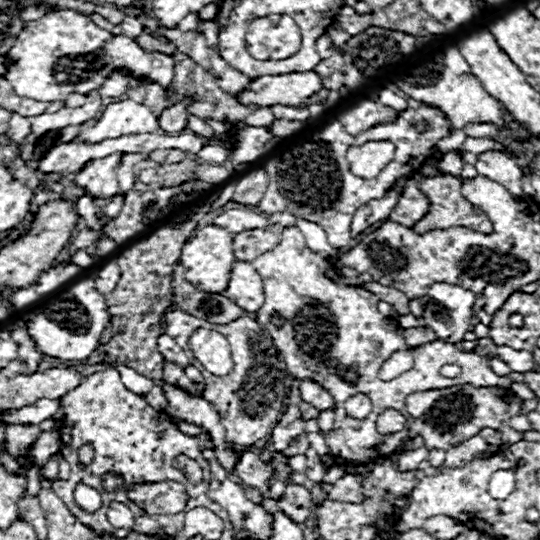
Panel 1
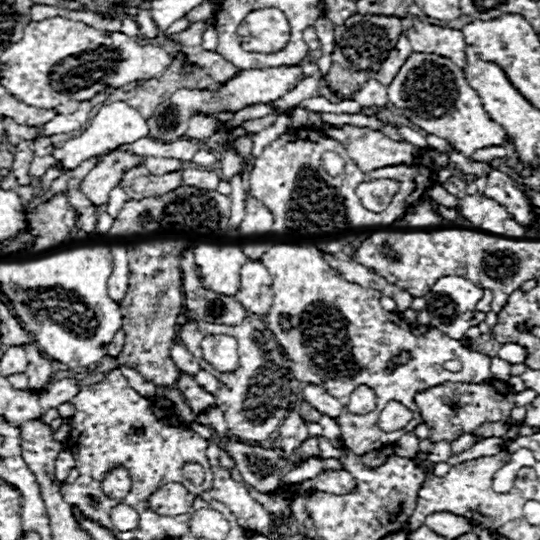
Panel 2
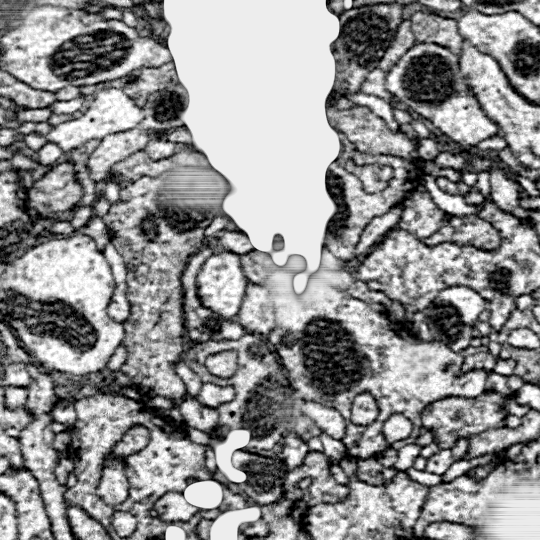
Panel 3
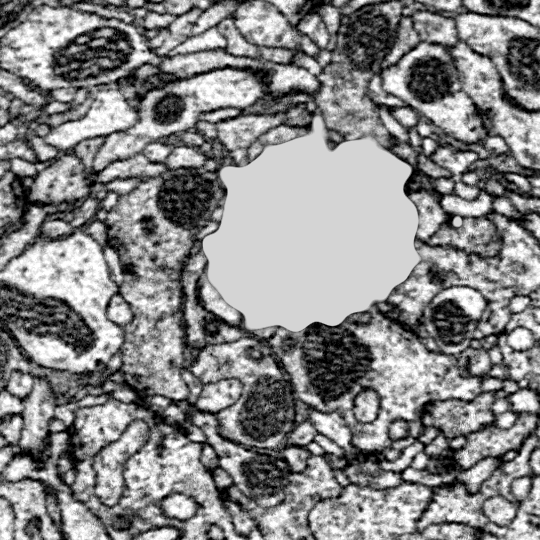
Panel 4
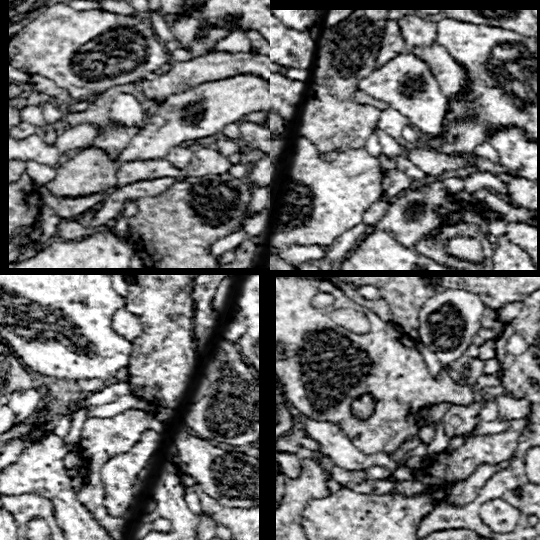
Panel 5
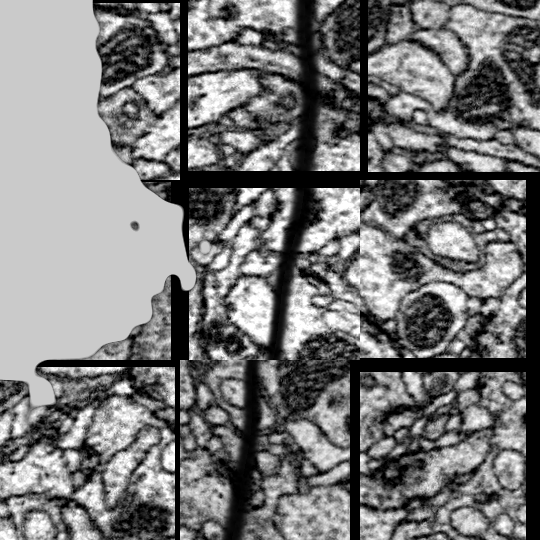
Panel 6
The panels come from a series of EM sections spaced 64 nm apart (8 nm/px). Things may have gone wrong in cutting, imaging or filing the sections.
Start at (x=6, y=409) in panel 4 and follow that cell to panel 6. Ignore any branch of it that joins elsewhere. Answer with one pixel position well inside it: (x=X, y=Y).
(x=0, y=436)

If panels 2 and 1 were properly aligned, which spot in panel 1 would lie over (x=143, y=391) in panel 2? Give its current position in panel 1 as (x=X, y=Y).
(x=135, y=387)

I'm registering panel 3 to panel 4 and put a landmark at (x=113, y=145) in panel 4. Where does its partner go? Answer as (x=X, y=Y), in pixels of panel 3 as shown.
(x=113, y=145)

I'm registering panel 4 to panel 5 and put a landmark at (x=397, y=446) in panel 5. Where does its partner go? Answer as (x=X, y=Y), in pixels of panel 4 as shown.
(x=400, y=442)

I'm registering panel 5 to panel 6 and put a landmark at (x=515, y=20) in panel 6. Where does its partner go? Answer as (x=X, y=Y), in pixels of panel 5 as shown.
(x=497, y=35)

